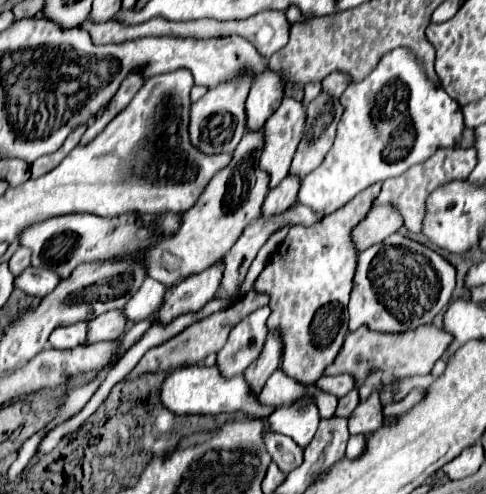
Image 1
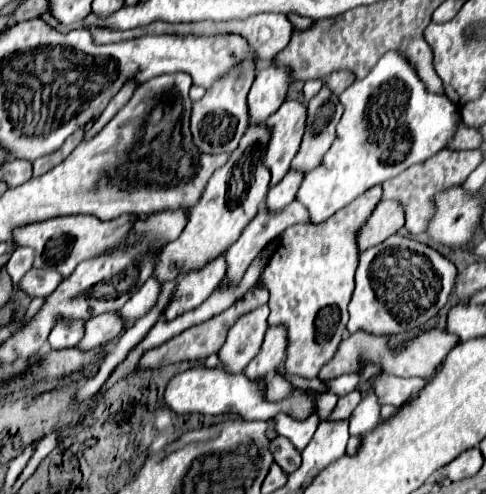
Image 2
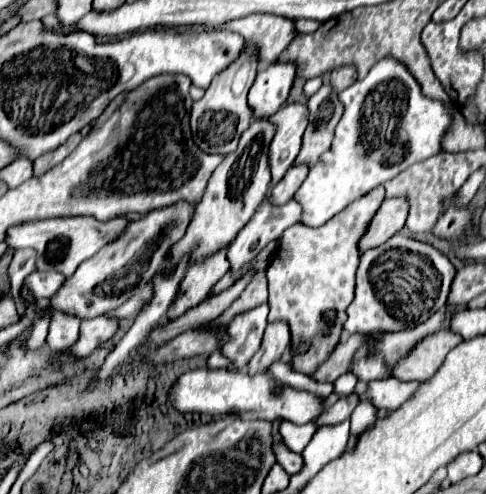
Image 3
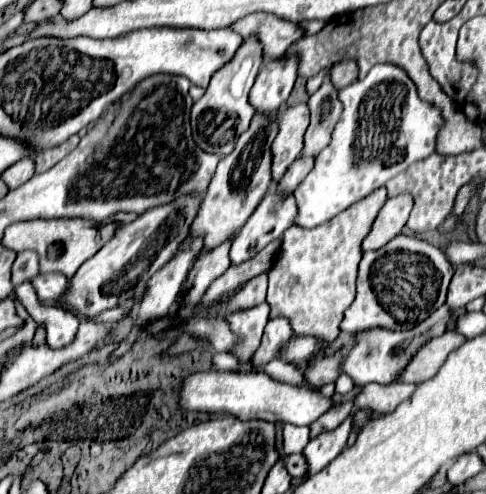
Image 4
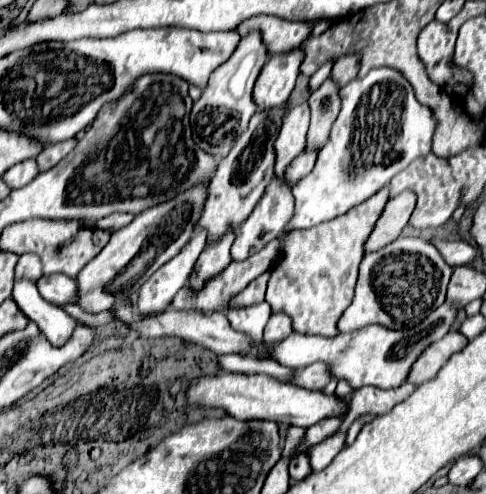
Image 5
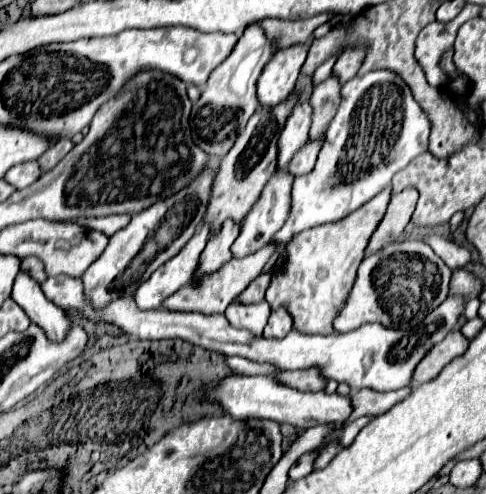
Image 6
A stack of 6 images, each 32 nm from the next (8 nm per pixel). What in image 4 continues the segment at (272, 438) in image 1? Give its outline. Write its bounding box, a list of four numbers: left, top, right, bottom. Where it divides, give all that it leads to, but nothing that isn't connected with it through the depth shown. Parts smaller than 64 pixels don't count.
[280,454,308,478]

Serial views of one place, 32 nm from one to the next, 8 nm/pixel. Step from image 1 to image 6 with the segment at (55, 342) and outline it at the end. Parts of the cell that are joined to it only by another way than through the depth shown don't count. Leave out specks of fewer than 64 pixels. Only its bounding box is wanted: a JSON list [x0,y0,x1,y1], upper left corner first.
[12,272,72,340]

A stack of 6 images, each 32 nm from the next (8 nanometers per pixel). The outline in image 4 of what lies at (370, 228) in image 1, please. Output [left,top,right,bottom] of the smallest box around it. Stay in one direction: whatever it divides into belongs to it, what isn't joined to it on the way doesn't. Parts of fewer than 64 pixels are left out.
[362,194,414,252]

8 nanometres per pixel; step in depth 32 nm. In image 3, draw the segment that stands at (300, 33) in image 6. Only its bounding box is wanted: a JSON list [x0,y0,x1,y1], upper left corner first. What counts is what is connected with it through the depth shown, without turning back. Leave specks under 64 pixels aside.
[222,14,298,64]

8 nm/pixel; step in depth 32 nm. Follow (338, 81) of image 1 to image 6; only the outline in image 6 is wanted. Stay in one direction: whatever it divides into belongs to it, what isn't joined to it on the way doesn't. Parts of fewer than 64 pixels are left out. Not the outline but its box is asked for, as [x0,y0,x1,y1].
[334,48,366,84]

